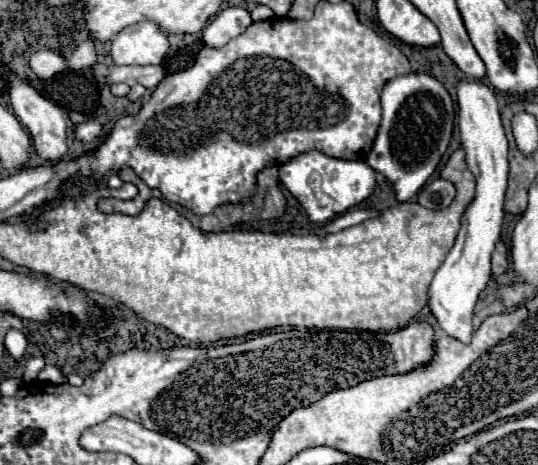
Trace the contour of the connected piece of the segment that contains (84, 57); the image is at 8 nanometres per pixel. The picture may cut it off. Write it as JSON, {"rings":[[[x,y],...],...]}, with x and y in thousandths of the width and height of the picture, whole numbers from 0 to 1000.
{"rings":[[[173,82],[154,86],[154,90],[132,112],[132,120],[128,120],[128,129],[125,129],[128,146],[136,146],[136,151],[162,151],[162,146],[169,146],[177,133],[180,133],[180,116],[177,116]]]}

